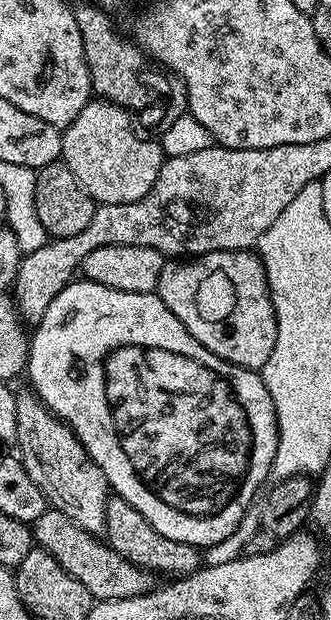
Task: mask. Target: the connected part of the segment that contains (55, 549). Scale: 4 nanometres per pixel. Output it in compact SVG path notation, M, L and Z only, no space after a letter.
M54 509L43 512L41 517L37 517L33 524L33 539L38 550L47 551L85 589L89 589L92 600L106 601L108 599L128 599L138 595L148 595L150 591L156 590L156 576L144 567L133 565L121 557L112 547L107 546L102 538L88 533L78 525L71 522L65 513Z

